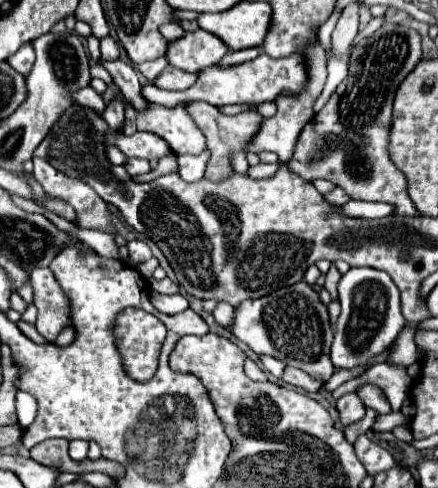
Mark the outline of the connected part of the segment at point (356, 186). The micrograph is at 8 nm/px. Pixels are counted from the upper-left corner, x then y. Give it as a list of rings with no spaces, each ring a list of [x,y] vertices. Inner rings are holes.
[[[384,23],[376,31],[376,39],[360,41],[348,59],[350,75],[336,87],[330,101],[324,105],[324,109],[302,129],[296,151],[292,159],[288,161],[288,167],[298,173],[302,179],[314,181],[314,179],[328,179],[342,187],[350,199],[362,199],[362,201],[382,201],[390,203],[394,207],[394,215],[420,215],[416,205],[412,203],[408,195],[408,179],[406,175],[394,167],[390,155],[388,155],[388,135],[392,125],[392,103],[398,85],[406,79],[406,75],[422,61],[422,49],[420,49],[420,33],[396,23]]]

